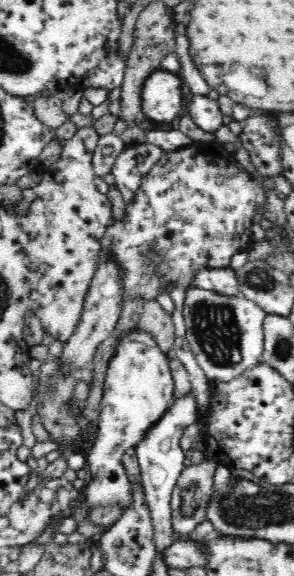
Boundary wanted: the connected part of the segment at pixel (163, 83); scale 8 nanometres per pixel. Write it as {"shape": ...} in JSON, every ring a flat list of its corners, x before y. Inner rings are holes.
{"shape":[[169,69,153,70,143,82,141,112,156,123,176,123,182,114,182,80]]}

